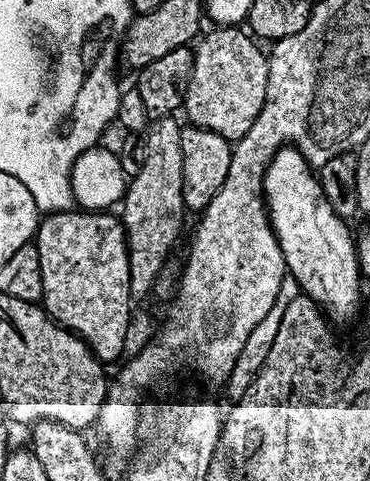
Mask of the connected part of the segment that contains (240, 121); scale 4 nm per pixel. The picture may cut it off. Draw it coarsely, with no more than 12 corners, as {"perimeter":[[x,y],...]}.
{"perimeter":[[243,28],[194,45],[182,109],[235,143],[264,106],[268,59]]}

